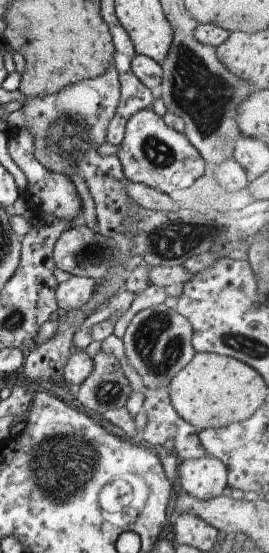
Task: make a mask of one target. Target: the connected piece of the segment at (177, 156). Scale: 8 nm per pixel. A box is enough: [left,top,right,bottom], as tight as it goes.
[116,107,205,194]

